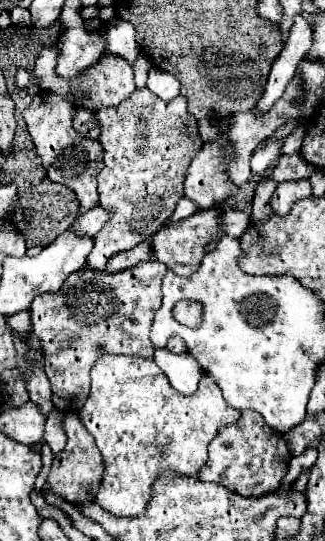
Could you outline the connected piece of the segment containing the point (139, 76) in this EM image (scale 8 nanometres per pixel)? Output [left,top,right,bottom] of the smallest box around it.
[133,54,151,88]

